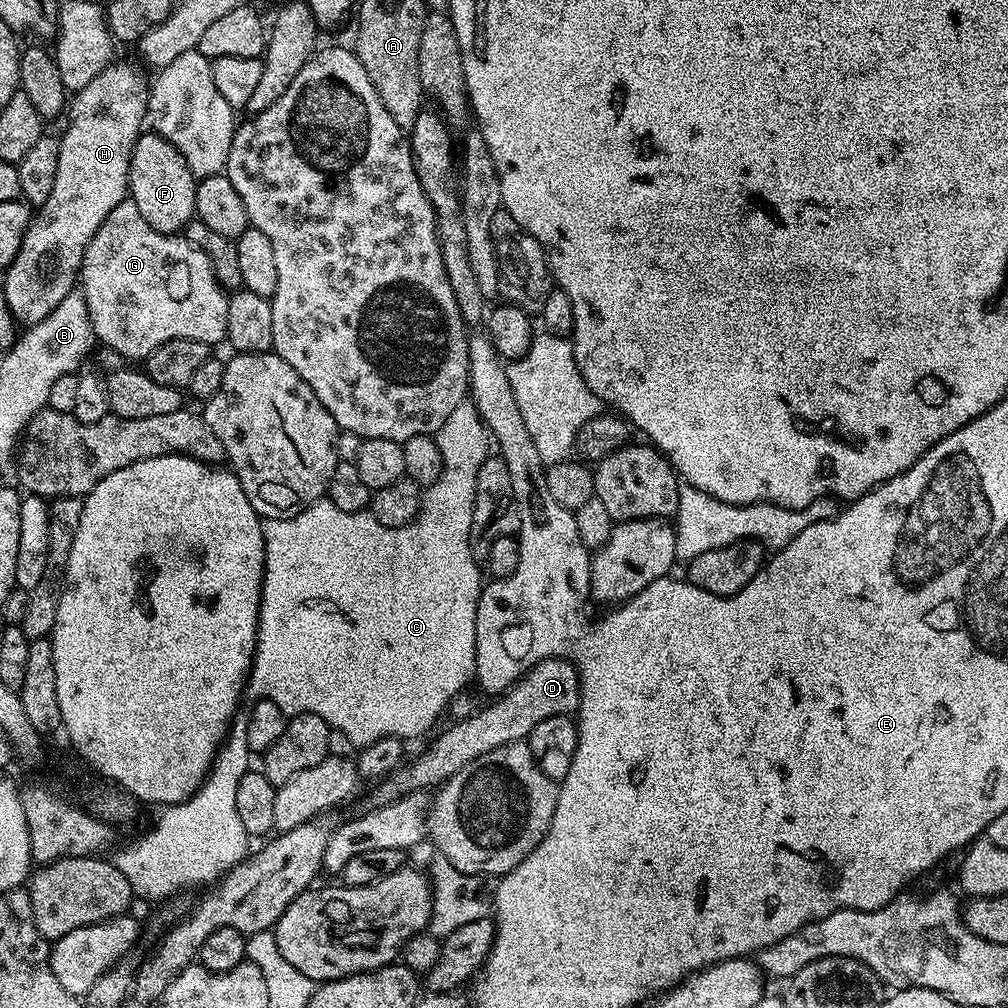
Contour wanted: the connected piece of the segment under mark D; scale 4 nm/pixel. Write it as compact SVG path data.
M543 657L535 664L514 688L509 687L503 694L497 695L493 704L450 725L417 760L409 759L391 776L379 781L375 785L375 803L389 804L424 788L435 790L451 776L458 774L462 766L474 762L474 758L490 754L490 750L498 750L498 746L525 741L530 730L543 719L575 713L580 707L580 676L576 665L564 657Z

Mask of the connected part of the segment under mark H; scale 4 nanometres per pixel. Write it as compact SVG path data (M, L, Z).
M113 62L108 65L106 70L102 70L102 74L98 74L98 78L94 78L94 82L89 82L88 85L82 86L82 90L71 97L70 103L66 108L68 125L65 126L64 133L59 133L58 136L60 153L58 154L58 171L54 178L54 190L50 194L50 198L46 198L46 202L35 209L32 220L28 224L26 234L22 238L22 246L18 250L14 262L9 264L6 271L3 273L3 276L5 276L2 294L6 298L8 308L12 311L12 318L16 321L17 325L31 326L38 322L42 322L42 320L46 318L46 316L50 314L50 312L54 310L68 294L73 292L78 284L82 258L86 254L86 246L90 246L90 238L94 238L94 234L98 234L98 226L102 226L102 222L106 222L106 214L110 214L110 210L114 210L114 206L118 206L118 202L122 202L129 195L128 175L130 174L130 158L132 157L132 151L136 145L136 140L142 135L142 129L145 127L146 121L148 120L149 87L149 81L147 79L144 81L143 74L140 73L134 65Z

